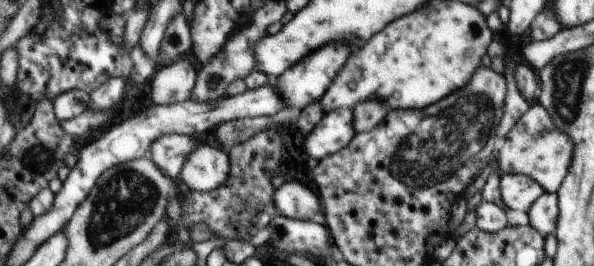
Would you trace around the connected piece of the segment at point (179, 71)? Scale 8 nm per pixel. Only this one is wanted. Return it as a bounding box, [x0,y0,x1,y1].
[149,55,198,105]

